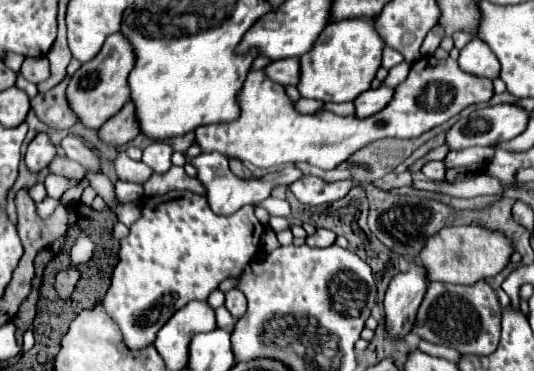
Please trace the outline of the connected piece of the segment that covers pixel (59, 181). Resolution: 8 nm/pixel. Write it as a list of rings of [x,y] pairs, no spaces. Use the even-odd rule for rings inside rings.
[[[50,173],[45,181],[44,185],[47,191],[47,195],[51,197],[59,197],[68,189],[77,186],[80,180],[67,179],[63,176]]]

